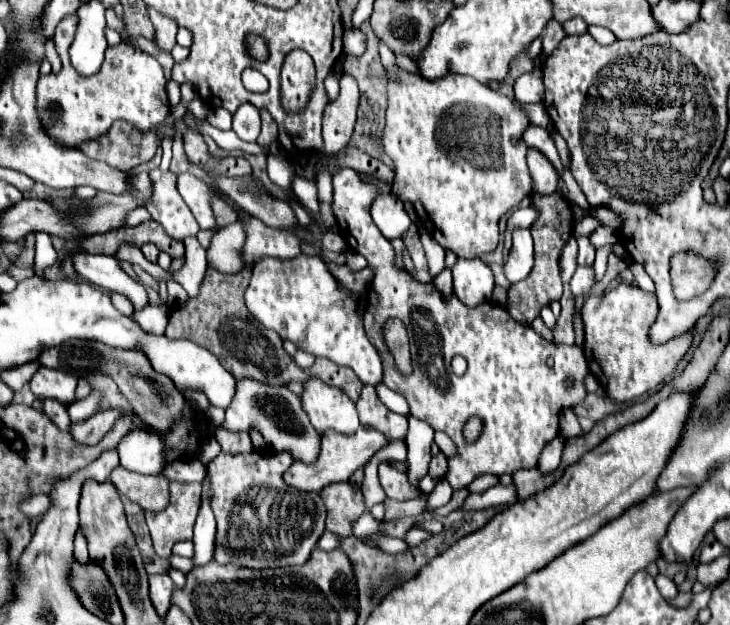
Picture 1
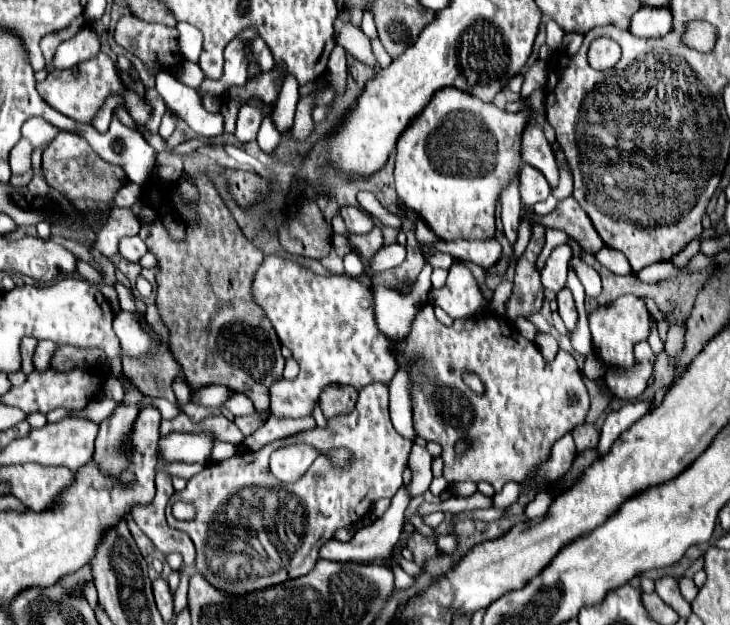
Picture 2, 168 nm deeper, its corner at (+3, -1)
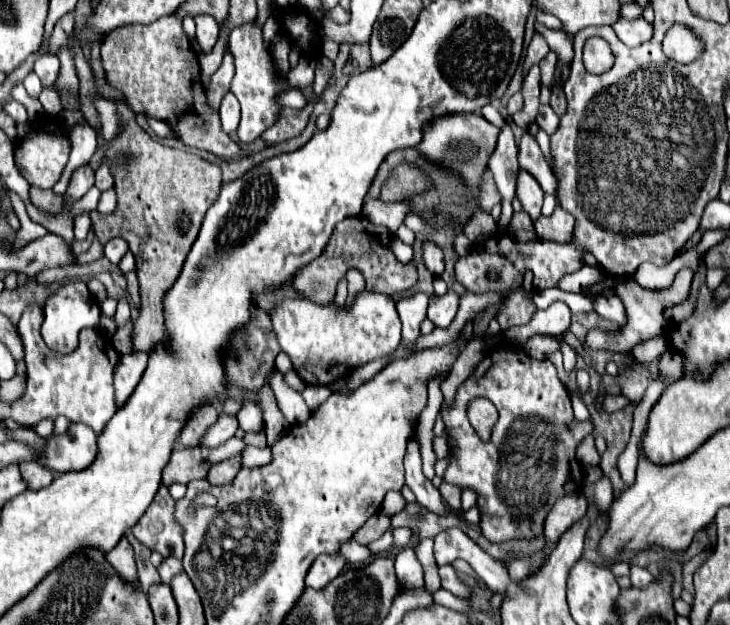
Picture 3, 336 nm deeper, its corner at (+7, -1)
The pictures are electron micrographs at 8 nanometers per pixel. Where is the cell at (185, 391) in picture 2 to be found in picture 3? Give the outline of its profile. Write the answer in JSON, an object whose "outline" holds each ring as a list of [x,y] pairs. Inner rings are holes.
{"outline":[[[159,487],[153,503],[145,511],[145,515],[137,521],[131,529],[133,537],[149,547],[151,551],[161,553],[163,557],[175,555],[177,559],[183,557],[185,541],[183,541],[183,527],[177,525],[175,519],[175,499],[169,495],[167,487]]]}

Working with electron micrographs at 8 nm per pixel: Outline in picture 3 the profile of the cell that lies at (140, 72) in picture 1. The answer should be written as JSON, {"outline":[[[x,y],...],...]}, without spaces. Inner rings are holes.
{"outline":[[[45,87],[41,97],[39,97],[43,109],[47,115],[59,115],[63,109],[61,109],[61,101],[59,101],[59,93],[53,89],[53,87]]]}

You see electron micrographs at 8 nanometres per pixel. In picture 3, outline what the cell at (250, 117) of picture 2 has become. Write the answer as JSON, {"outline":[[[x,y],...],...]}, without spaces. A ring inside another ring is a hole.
{"outline":[[[257,21],[233,27],[227,45],[235,61],[235,77],[231,81],[231,93],[241,103],[241,123],[237,127],[237,135],[243,143],[253,143],[267,127],[275,125],[275,121],[279,119],[281,113],[279,95],[285,89],[277,83],[277,69],[273,65],[271,47],[265,43],[261,27],[257,27]]]}

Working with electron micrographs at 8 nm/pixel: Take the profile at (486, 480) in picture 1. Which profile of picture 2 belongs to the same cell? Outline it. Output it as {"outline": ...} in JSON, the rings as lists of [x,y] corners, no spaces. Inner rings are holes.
{"outline":[[[471,481],[455,483],[455,485],[451,485],[451,493],[453,493],[453,495],[459,495],[459,497],[467,497],[467,495],[477,493],[477,485],[471,483]]]}

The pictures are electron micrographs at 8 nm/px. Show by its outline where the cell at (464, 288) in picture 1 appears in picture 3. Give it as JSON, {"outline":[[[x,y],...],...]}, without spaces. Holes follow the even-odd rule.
{"outline":[[[449,291],[443,297],[433,295],[429,299],[429,309],[427,309],[427,319],[433,321],[435,327],[439,329],[447,329],[451,325],[451,321],[455,319],[457,313],[457,305],[459,305],[459,295],[455,295],[453,291]]]}

